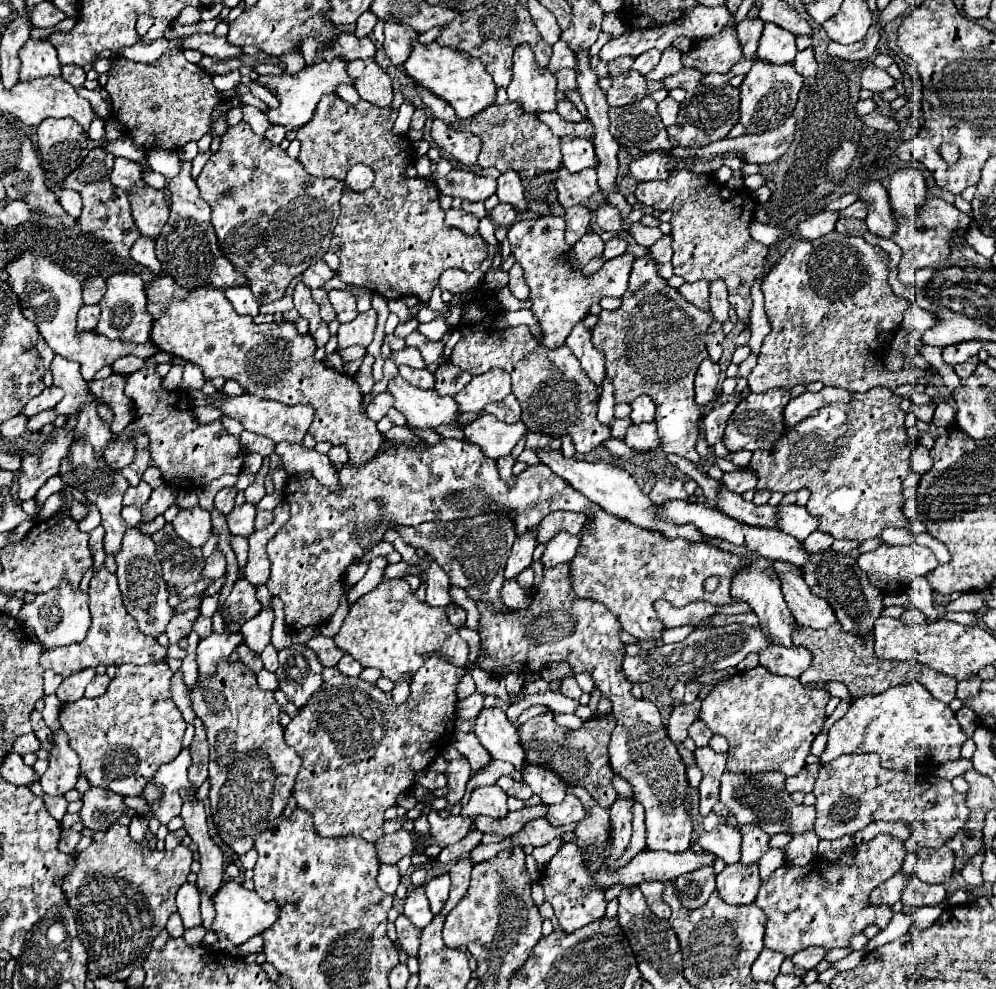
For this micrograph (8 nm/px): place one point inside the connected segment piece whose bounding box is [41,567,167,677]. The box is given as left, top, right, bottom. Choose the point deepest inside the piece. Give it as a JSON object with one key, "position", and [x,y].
{"position":[113,637]}

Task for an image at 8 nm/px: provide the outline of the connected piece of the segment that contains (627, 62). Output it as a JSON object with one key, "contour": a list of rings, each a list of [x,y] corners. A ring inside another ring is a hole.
{"contour":[[[617,57],[607,61],[607,69],[609,69],[609,77],[617,77],[619,73],[625,73],[627,69],[631,69],[633,65],[633,57]]]}

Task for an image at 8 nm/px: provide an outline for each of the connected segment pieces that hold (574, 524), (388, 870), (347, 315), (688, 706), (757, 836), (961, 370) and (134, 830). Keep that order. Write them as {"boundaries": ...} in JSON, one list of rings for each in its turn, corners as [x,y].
{"boundaries":[[[[553,511],[549,513],[539,527],[539,541],[547,543],[555,533],[559,531],[569,531],[569,533],[579,533],[579,529],[583,527],[587,517],[583,517],[583,513],[575,513],[575,511]]],[[[381,865],[379,867],[377,883],[379,883],[379,887],[381,887],[383,893],[393,895],[395,889],[397,889],[397,885],[399,885],[399,881],[401,881],[401,875],[397,871],[397,865]]],[[[329,291],[329,301],[337,313],[339,323],[349,323],[357,317],[357,307],[355,307],[355,297],[347,291]]],[[[701,701],[683,703],[683,705],[673,707],[671,717],[669,717],[669,725],[667,725],[667,733],[675,745],[679,745],[687,739],[687,727],[695,721],[699,707],[701,707]]],[[[743,825],[739,827],[743,835],[741,843],[741,865],[751,865],[761,859],[761,855],[769,849],[769,835],[763,833],[757,825]]],[[[973,355],[973,357],[969,357],[969,361],[965,361],[965,363],[959,363],[959,365],[955,365],[953,369],[955,369],[955,373],[961,377],[961,379],[967,379],[973,371],[975,371],[975,367],[979,365],[979,357],[977,355]]],[[[133,815],[131,823],[129,823],[129,831],[131,831],[131,839],[137,843],[145,841],[147,835],[147,827],[149,827],[149,817],[143,815]]]]}

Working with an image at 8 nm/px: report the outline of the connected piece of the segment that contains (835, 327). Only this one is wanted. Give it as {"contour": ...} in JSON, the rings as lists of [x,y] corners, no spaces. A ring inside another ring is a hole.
{"contour":[[[831,231],[813,241],[795,241],[763,279],[761,289],[771,333],[765,337],[759,361],[747,379],[751,393],[763,393],[777,387],[791,389],[797,383],[811,381],[823,381],[823,385],[861,393],[875,385],[893,391],[903,383],[917,385],[927,375],[927,369],[919,369],[911,363],[899,371],[889,371],[883,363],[883,349],[887,349],[887,343],[879,341],[879,337],[899,329],[909,301],[895,295],[889,285],[889,255],[881,247],[869,245],[863,237],[847,237]]]}

